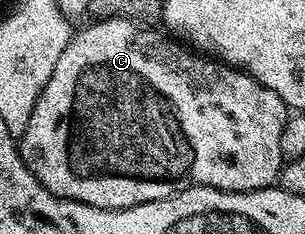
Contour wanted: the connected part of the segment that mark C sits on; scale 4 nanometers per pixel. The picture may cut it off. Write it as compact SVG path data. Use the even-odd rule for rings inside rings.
M104 17L91 20L89 23L91 25L84 26L79 33L77 30L71 36L68 47L64 47L64 55L60 55L56 71L52 71L52 79L48 79L44 91L40 91L40 99L36 99L32 119L28 119L28 127L20 138L20 152L24 163L30 172L36 175L36 179L40 179L40 183L47 191L58 197L79 201L92 207L127 209L133 205L143 205L149 201L171 197L173 193L190 189L193 185L251 193L257 189L271 188L279 180L284 164L280 151L280 134L284 132L288 107L280 99L280 95L276 95L276 91L264 87L257 79L249 77L241 69L235 69L232 65L191 51L185 44L171 39L165 32L157 33L154 27L147 27L145 24L129 21L123 17Z

